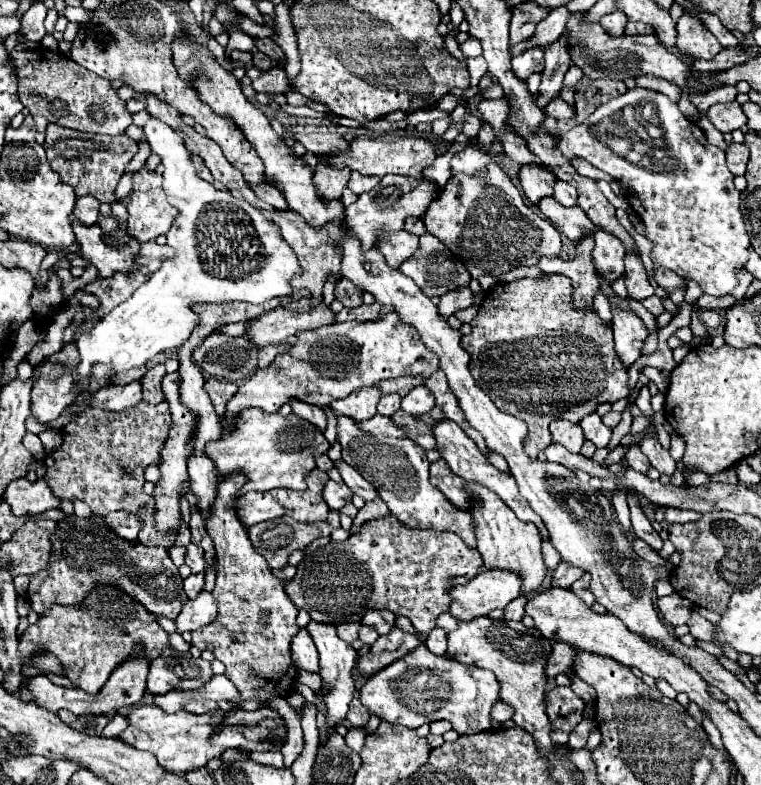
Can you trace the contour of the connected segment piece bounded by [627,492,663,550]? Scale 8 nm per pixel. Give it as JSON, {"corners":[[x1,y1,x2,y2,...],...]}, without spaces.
{"corners":[[629,492,629,494,627,494,627,504,629,504,629,510,631,510,631,524,633,524,635,536,641,538,643,542,647,542,651,548,661,550,663,540,661,540,659,532,655,532,655,528,653,528,651,522,647,520,647,516,643,514,643,508,641,508,639,498]]}

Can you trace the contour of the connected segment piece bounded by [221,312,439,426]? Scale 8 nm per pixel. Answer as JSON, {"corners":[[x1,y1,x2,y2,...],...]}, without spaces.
{"corners":[[395,312,371,322,347,320,341,324,329,324,319,330,299,332,297,342,289,346,285,354,277,354,265,370,257,370,247,378,227,404,227,414,221,418,221,424,227,426,227,422,245,408,261,408,271,414,291,400,323,408,357,388,375,386,381,378,429,378,437,370,437,356,425,348,417,330,411,324,401,322]]}

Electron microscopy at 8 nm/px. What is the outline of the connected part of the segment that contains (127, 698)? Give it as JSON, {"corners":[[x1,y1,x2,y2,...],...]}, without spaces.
{"corners":[[139,642,135,646,135,654,131,654,127,660,123,660,115,670,113,674,109,676,109,680,105,682,105,686,99,690,99,694,87,694,79,688,65,688,65,686,55,686,47,676,33,676,29,680,29,690,33,694,33,700,51,710,51,712,57,712,61,708,81,716,81,714,111,714,111,712,117,712,119,708,125,708,125,706,133,706,141,700,141,696,145,694,145,680,147,680,147,674,149,674,149,660,145,656,145,650,143,650,143,642]]}

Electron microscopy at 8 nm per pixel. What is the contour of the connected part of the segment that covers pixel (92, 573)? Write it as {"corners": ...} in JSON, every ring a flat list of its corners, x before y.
{"corners":[[75,514,57,522,55,532,51,534,51,544,53,548,47,568,31,576,27,590,27,600,39,616,43,616,53,604,79,606,97,584,123,590,151,614,167,616,171,620,179,616,183,578,179,576,179,568,171,562,167,548,125,540,107,526,103,516,77,518]]}

